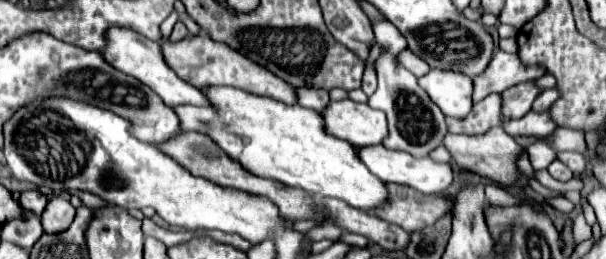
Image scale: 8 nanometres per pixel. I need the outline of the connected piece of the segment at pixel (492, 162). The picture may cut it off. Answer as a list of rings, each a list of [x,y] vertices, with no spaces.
[[[500,126],[492,128],[486,134],[480,136],[468,136],[468,134],[452,134],[448,132],[446,138],[442,140],[442,146],[452,154],[452,160],[466,170],[476,172],[482,178],[488,178],[496,184],[502,186],[514,186],[520,180],[520,170],[516,168],[514,160],[516,156],[522,152],[520,146],[514,142],[514,138],[510,134],[506,134]]]

